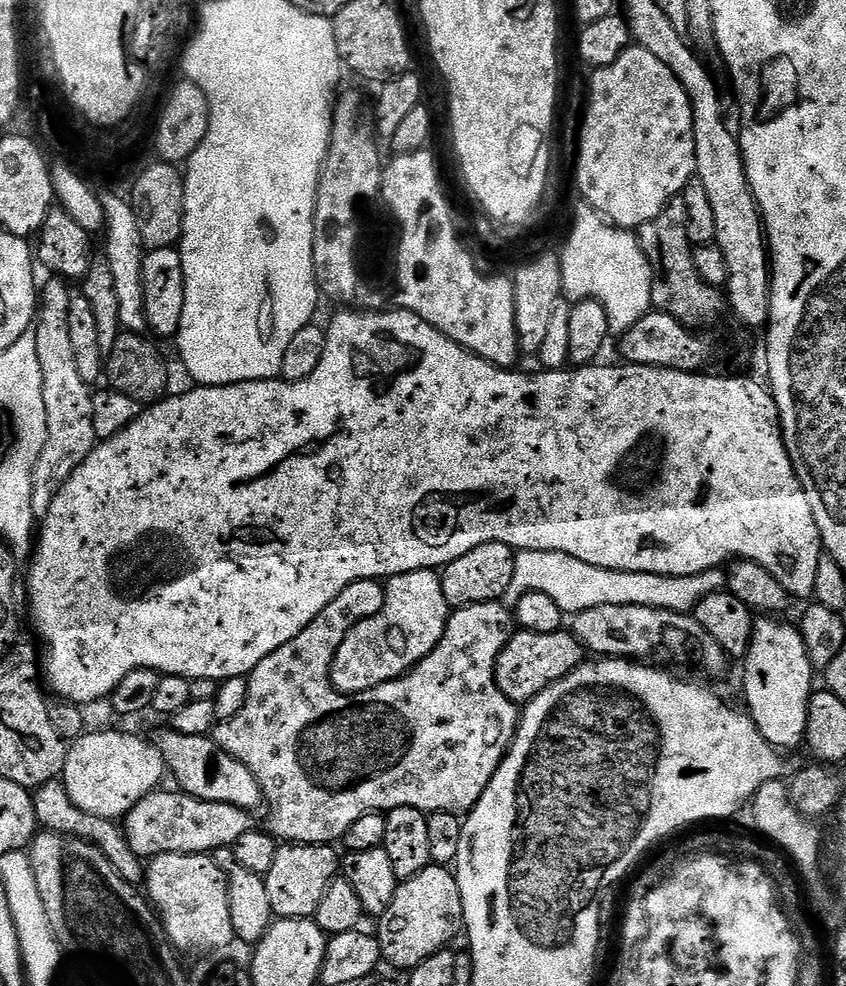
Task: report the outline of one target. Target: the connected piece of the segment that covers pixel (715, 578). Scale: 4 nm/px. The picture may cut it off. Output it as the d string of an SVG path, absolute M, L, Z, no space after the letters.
M516 552L514 578L510 582L508 596L518 598L527 592L546 594L558 602L566 614L590 610L594 606L654 606L662 610L691 613L706 598L706 594L723 592L728 578L723 567L711 568L702 574L663 576L645 572L619 572L578 562L570 554L561 552Z

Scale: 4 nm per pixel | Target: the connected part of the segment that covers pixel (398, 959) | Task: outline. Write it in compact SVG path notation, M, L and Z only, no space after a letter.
M431 863L414 878L403 881L397 887L390 906L379 917L380 954L396 968L411 970L416 968L430 954L449 947L456 935L464 928L464 907L462 894L458 890L456 873L451 867Z

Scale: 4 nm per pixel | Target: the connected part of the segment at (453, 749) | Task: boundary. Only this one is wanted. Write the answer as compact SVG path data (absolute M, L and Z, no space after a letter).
M356 580L350 586L346 586L346 590L342 590L342 594L338 594L338 598L334 598L334 602L330 602L330 606L326 606L326 610L322 610L322 614L318 614L318 618L314 618L314 622L310 622L310 626L306 626L306 630L302 630L302 634L290 638L290 642L286 642L286 646L278 646L278 650L274 650L274 654L270 654L266 658L262 658L262 662L258 662L256 669L247 675L246 706L242 706L242 710L238 710L238 714L234 714L234 718L219 721L214 729L217 746L226 750L226 754L238 758L238 762L246 765L254 774L256 781L260 783L260 789L264 791L266 809L268 808L266 828L276 837L277 841L335 845L337 842L343 841L346 830L350 830L350 826L354 826L354 822L358 822L358 818L362 818L362 814L367 812L387 813L393 808L402 806L417 808L425 814L429 812L467 814L482 798L490 778L494 778L498 766L508 753L508 747L512 745L512 739L516 737L516 730L520 726L521 709L510 698L506 698L506 694L502 694L496 681L496 663L500 657L500 651L518 630L513 609L509 605L507 608L507 603L504 602L491 600L485 604L471 604L465 608L455 609L449 615L448 625L442 634L442 642L438 642L438 646L434 646L434 650L429 656L422 658L422 662L418 662L398 680L391 680L382 686L374 686L374 690L366 690L353 696L344 695L332 685L332 663L338 654L338 646L342 646L342 638L346 638L346 634L350 634L350 630L355 624L378 614L378 610L382 610L383 601L384 584L381 581Z

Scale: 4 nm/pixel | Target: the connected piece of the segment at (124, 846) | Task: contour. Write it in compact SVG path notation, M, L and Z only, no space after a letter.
M53 782L44 784L35 789L32 797L37 825L43 826L47 831L77 836L88 844L92 844L114 866L114 870L127 884L143 885L146 880L146 864L141 856L134 854L130 842L124 837L123 827L116 820L107 820L101 816L90 814L78 806L70 798L63 783Z

